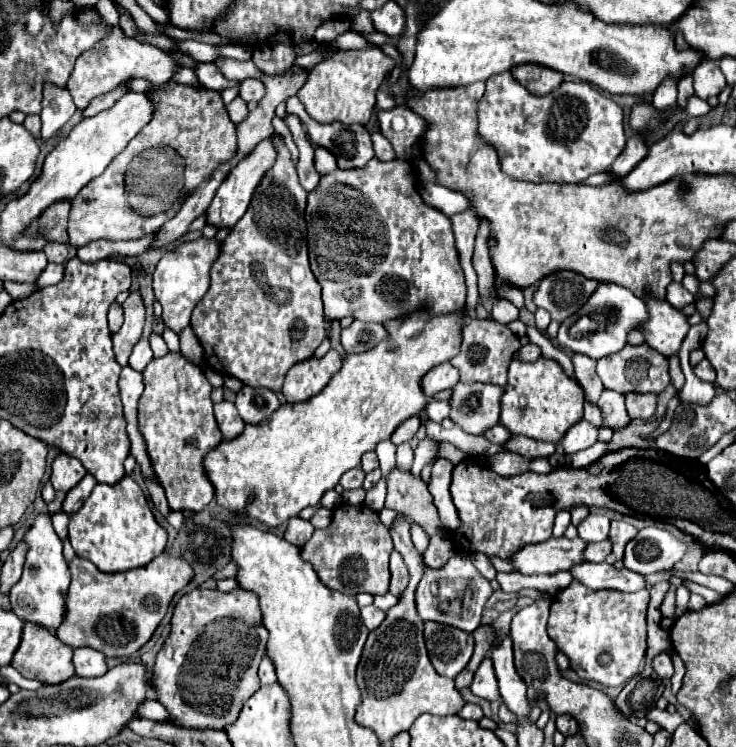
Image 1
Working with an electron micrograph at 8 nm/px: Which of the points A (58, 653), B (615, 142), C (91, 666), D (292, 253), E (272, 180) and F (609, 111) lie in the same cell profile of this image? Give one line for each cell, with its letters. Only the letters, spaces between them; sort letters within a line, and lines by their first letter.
A
B F
C
D E

